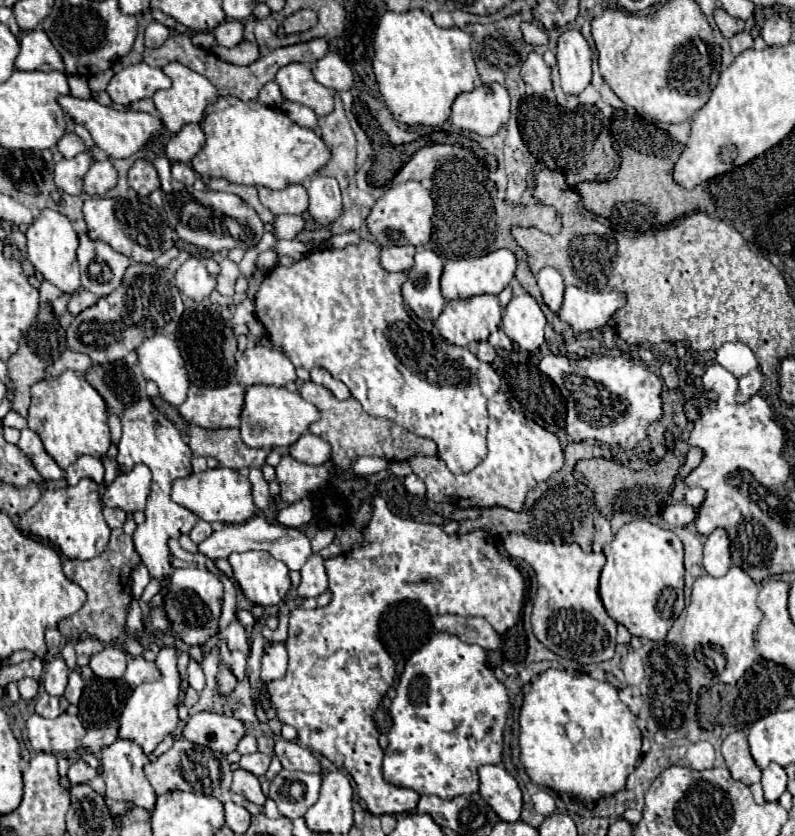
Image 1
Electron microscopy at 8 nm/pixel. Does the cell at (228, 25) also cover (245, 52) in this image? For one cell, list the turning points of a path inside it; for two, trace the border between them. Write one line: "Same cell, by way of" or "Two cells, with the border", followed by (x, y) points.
Two cells, with the border (216, 43), (219, 43), (221, 46), (226, 46), (227, 48), (233, 48), (233, 46), (237, 46), (237, 44), (240, 44), (246, 37)

